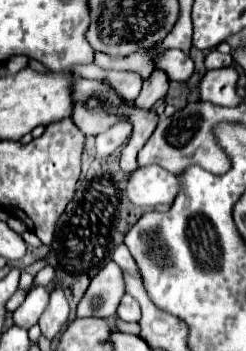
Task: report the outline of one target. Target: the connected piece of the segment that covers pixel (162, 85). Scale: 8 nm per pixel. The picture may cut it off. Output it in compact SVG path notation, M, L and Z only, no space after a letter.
M152 71L152 75L144 81L140 95L132 101L132 107L152 109L154 103L166 95L166 91L168 91L168 77L162 71Z

